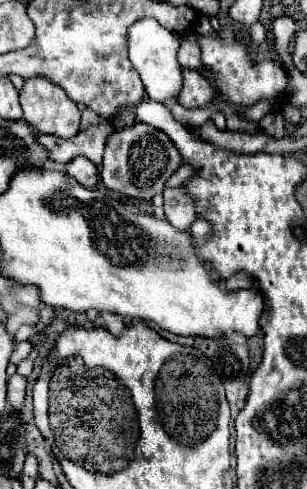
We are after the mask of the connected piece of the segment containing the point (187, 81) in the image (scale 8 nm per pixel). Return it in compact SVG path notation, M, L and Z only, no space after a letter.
M182 70L184 84L178 94L178 102L184 108L204 108L216 96L214 86L198 70Z

